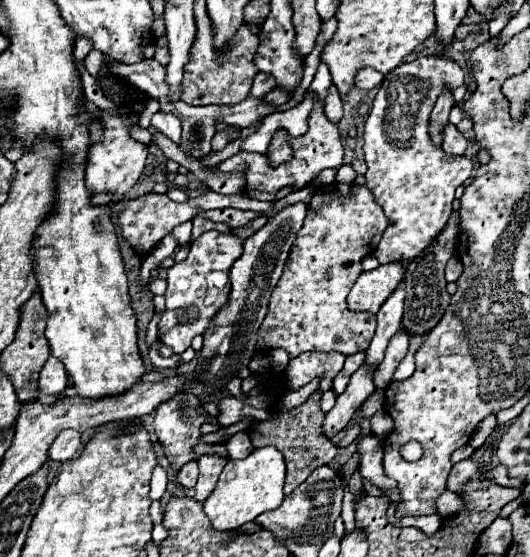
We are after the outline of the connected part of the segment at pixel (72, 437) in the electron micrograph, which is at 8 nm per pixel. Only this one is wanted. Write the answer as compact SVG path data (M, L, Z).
M63 430L49 448L49 458L57 462L65 462L75 458L81 446L81 434L77 430Z

